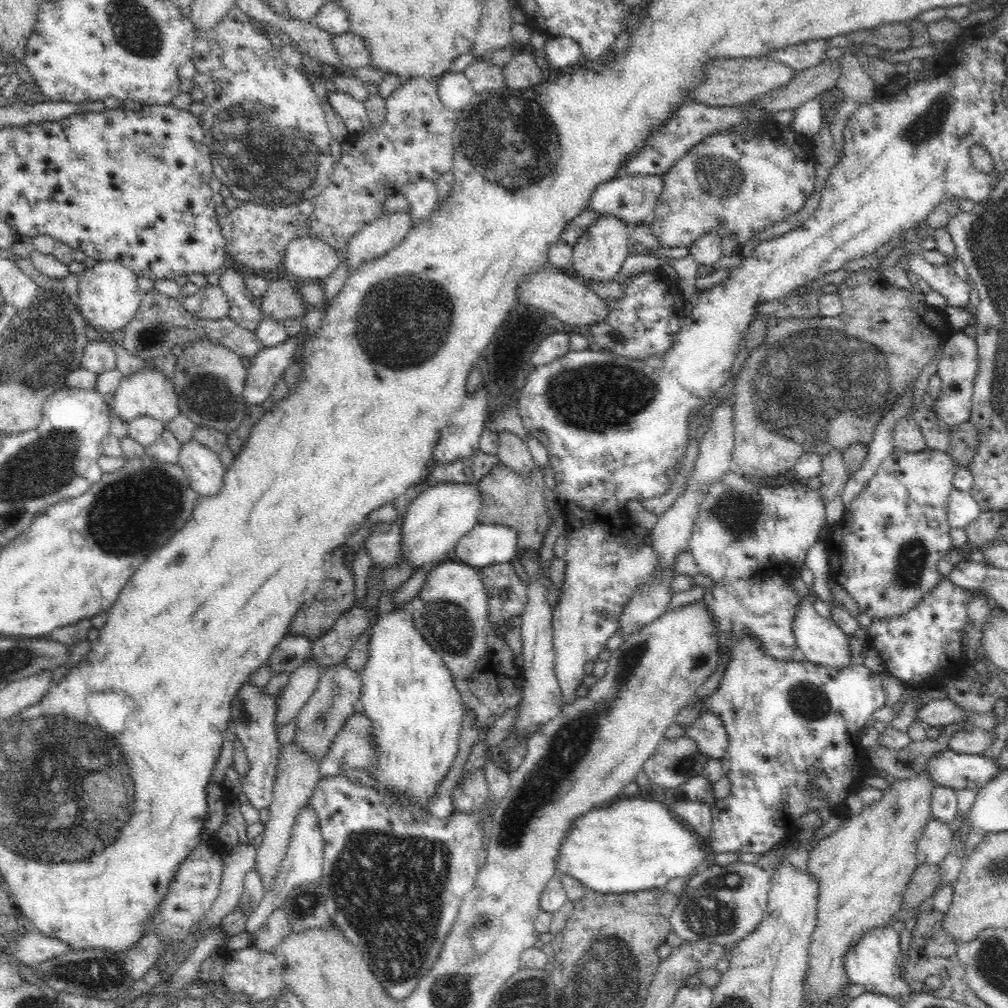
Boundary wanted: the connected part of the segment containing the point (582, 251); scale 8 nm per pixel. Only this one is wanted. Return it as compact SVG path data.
M602 213L594 224L586 226L580 239L572 247L572 271L583 276L585 280L610 280L620 272L625 258L632 254L628 250L628 233L630 228L617 216Z

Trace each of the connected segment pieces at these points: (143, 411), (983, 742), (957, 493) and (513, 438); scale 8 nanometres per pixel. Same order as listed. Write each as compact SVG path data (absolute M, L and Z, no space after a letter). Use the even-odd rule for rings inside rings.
M157 363L156 370L144 368L138 372L126 375L120 382L112 400L109 403L110 412L118 417L120 421L129 423L139 416L150 416L168 424L176 415L179 414L177 407L178 397L172 386L172 380L166 379L164 373L160 371L160 364Z
M975 726L970 730L963 728L953 732L948 748L962 754L985 755L994 745L994 737L995 733L980 727Z
M956 488L949 494L947 518L951 528L964 529L980 516L983 510L974 497Z
M508 431L497 433L497 457L499 462L518 474L530 474L534 470L534 459L526 441Z

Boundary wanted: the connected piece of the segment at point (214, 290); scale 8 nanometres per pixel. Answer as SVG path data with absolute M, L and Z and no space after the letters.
M207 284L200 287L193 296L178 297L181 305L196 318L219 320L228 317L228 299L220 285Z

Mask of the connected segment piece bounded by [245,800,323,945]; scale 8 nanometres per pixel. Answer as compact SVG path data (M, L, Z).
M310 800L304 807L298 810L294 826L292 827L290 842L286 856L282 861L281 867L278 869L276 878L274 879L271 891L258 902L258 906L252 910L251 915L245 923L245 931L248 931L250 937L250 945L253 945L257 930L268 920L270 913L278 908L280 904L285 902L287 896L300 885L307 885L317 889L322 878L322 862L323 862L323 836L319 827L317 812L308 805Z

